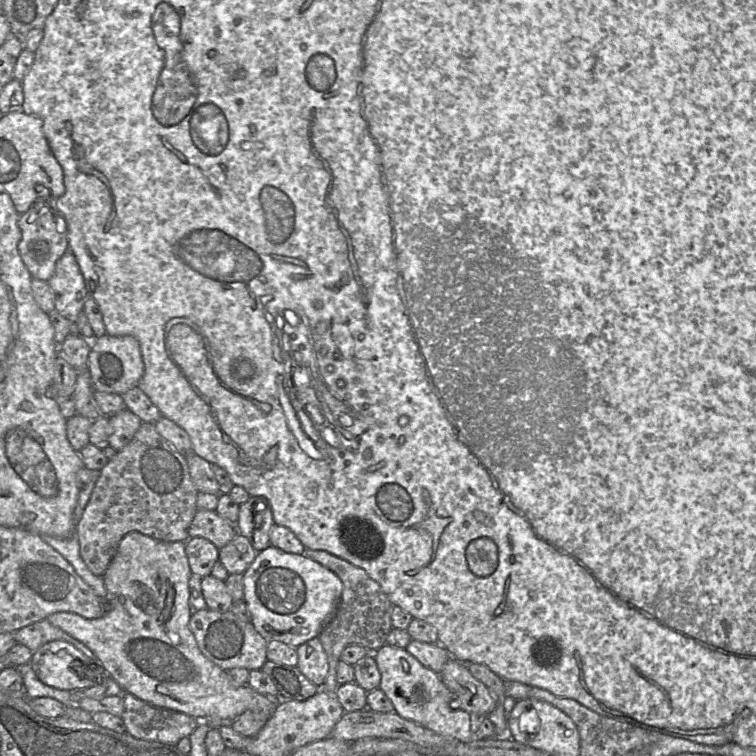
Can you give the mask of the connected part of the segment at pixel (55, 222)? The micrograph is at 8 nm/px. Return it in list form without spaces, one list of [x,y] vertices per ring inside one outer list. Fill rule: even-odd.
[[[52,199],[36,200],[18,219],[18,227],[21,230],[18,250],[22,261],[32,278],[44,281],[51,278],[57,261],[69,251],[66,219],[56,208],[54,201]]]

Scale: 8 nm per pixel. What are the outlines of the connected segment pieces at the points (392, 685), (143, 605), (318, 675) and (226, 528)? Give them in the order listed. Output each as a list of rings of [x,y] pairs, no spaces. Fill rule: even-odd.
[[[385,644],[374,655],[381,675],[379,689],[388,697],[394,711],[401,717],[416,722],[442,736],[469,742],[474,738],[475,718],[462,709],[452,709],[453,694],[439,674],[422,665],[405,648]]]
[[[130,532],[126,534],[119,542],[116,552],[103,575],[104,585],[107,590],[106,612],[100,618],[87,619],[76,613],[72,612],[57,612],[49,615],[46,619],[54,626],[60,628],[73,638],[79,640],[88,648],[90,648],[96,655],[97,659],[101,663],[102,667],[109,673],[109,675],[118,683],[122,688],[123,693],[130,693],[137,698],[159,708],[174,710],[185,713],[192,716],[196,720],[200,721],[203,719],[233,719],[235,720],[238,716],[243,714],[246,710],[254,710],[261,712],[273,713],[278,701],[269,698],[263,694],[256,692],[248,684],[235,687],[227,671],[220,668],[218,665],[209,660],[200,651],[196,639],[190,629],[189,621],[193,609],[189,604],[189,578],[192,572],[190,570],[188,557],[186,555],[186,542],[175,541],[167,542],[161,541],[151,536],[142,534],[140,532]]]
[[[315,637],[297,647],[300,672],[313,684],[321,689],[327,673],[328,661],[326,653],[318,637]]]
[[[198,509],[189,528],[190,538],[206,538],[218,549],[228,544],[237,533],[235,525],[223,519],[214,510]]]

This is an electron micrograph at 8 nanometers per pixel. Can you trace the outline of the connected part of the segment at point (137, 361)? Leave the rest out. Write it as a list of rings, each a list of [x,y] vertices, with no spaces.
[[[105,334],[91,341],[88,357],[88,372],[97,391],[122,395],[129,389],[138,386],[144,373],[139,341],[131,335],[111,336]]]

